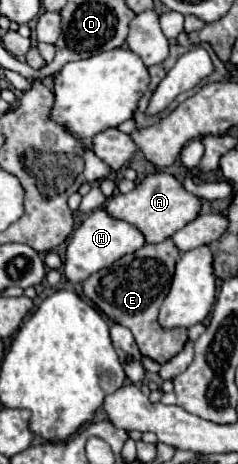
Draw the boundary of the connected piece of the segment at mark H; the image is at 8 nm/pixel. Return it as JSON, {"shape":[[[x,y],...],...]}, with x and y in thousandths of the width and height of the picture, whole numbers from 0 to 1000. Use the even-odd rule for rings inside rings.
{"shape":[[[403,450],[353,472],[353,481],[294,511],[269,558],[269,597],[294,610],[353,610],[378,593],[412,588],[437,575],[462,575],[504,554],[580,541],[597,528],[605,528],[605,506],[571,489],[555,489],[529,476],[471,472],[437,450]]]}

